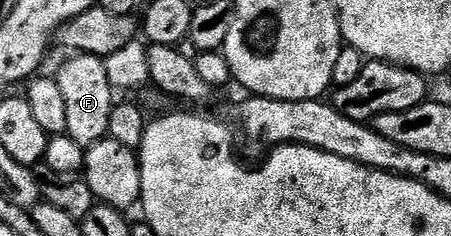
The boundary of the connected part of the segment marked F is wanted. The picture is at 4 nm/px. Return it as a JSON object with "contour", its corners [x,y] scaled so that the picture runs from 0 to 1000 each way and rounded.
{"contour":[[[202,225],[155,233],[146,263],[124,297],[133,386],[146,424],[151,538],[144,576],[169,589],[184,623],[222,606],[244,576],[242,525],[257,441],[257,381],[244,360],[235,263]]]}

